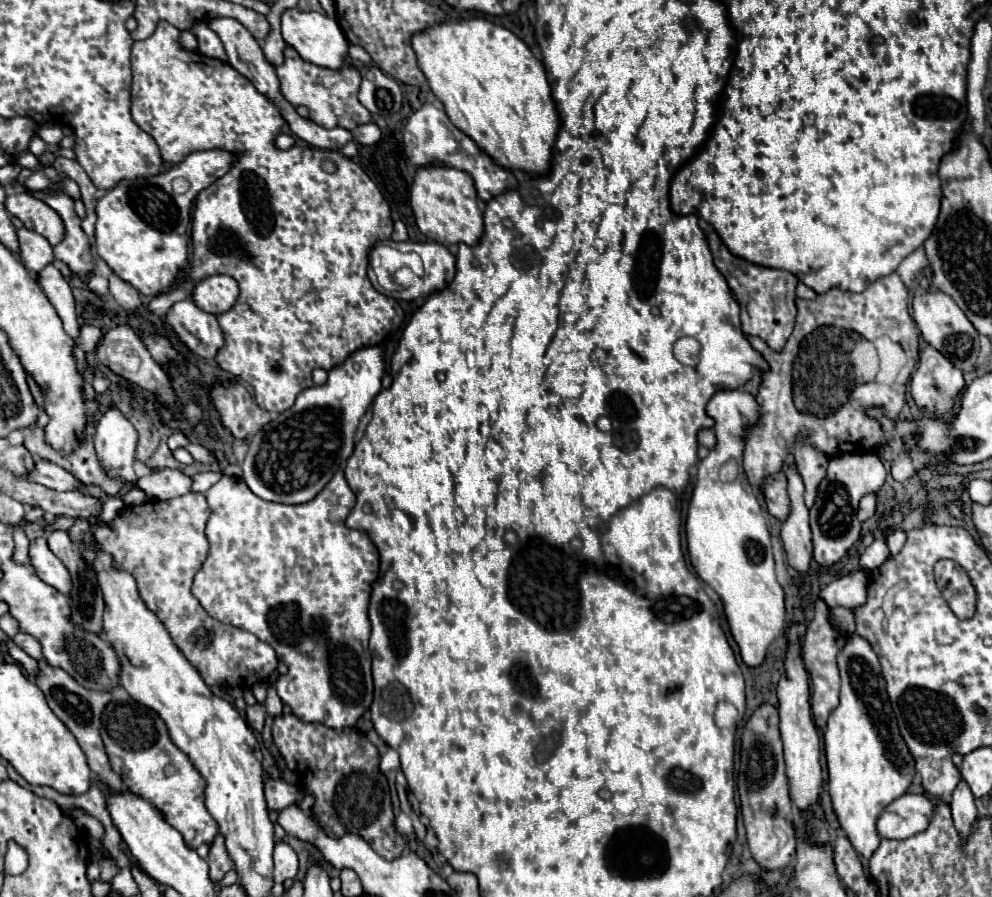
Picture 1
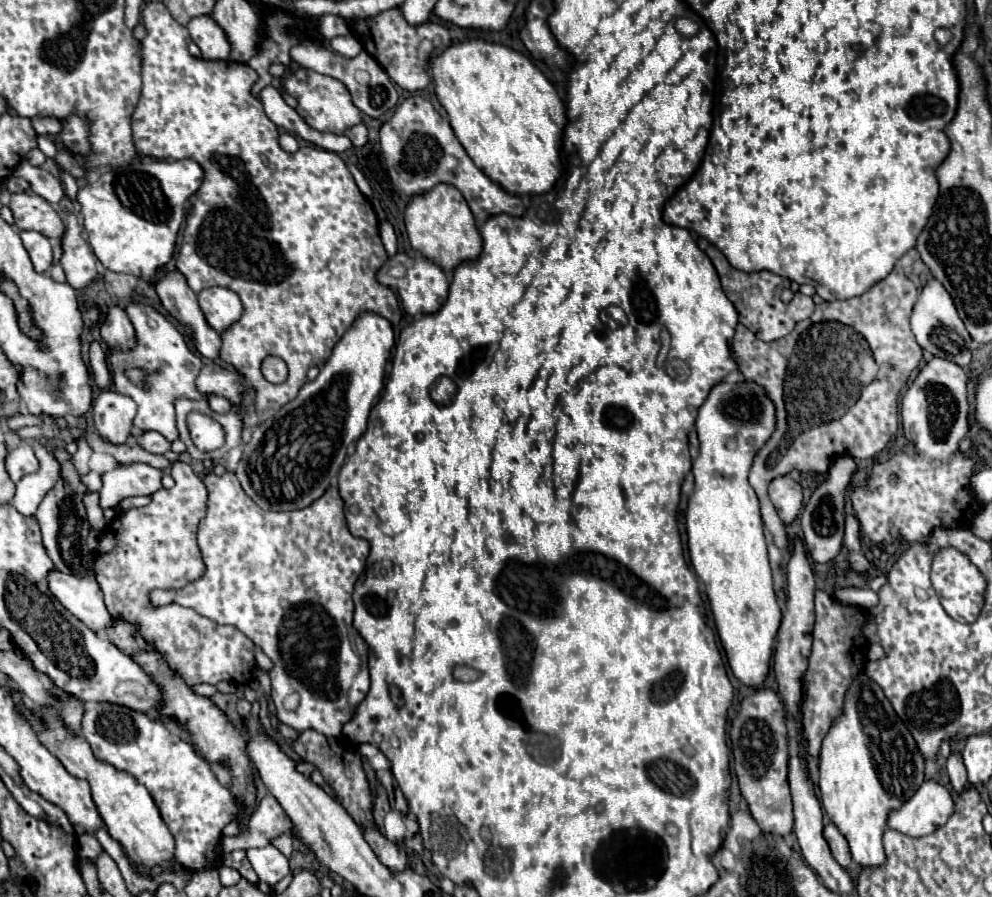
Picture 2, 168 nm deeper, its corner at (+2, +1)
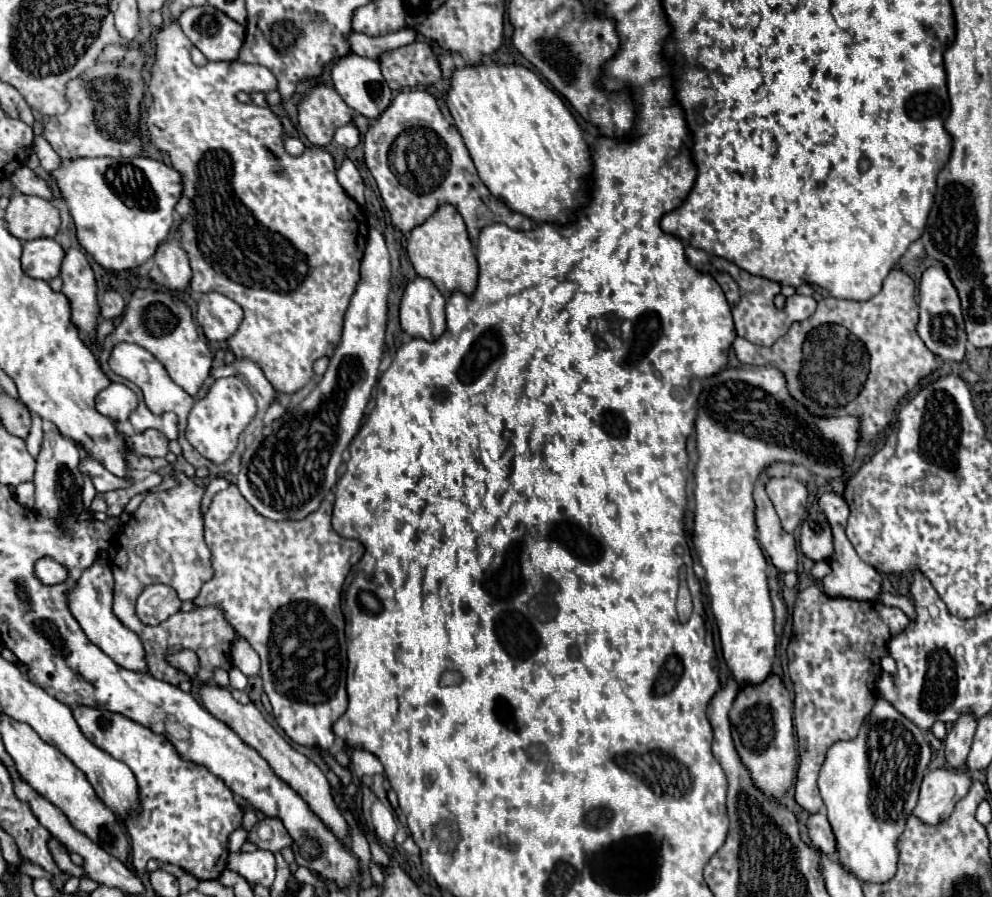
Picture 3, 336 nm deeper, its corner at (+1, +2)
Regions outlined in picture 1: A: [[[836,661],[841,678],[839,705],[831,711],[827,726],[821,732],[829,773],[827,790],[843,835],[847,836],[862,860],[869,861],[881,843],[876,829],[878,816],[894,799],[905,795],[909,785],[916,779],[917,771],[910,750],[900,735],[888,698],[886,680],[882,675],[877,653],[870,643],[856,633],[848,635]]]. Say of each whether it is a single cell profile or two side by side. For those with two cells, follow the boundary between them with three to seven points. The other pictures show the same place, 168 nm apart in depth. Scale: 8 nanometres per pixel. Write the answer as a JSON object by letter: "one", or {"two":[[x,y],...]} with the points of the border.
{"A":"one"}

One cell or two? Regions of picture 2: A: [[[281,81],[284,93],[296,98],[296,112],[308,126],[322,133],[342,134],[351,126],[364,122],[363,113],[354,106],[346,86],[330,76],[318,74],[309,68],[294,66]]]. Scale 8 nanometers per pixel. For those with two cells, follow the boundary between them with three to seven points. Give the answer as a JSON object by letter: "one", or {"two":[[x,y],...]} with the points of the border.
{"A":"one"}

